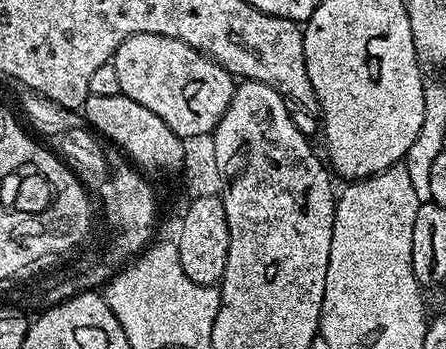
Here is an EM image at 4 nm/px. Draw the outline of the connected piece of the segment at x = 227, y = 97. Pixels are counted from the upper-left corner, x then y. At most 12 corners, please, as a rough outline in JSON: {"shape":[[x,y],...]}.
{"shape":[[150,33],[111,63],[121,92],[182,139],[212,134],[233,74]]}

